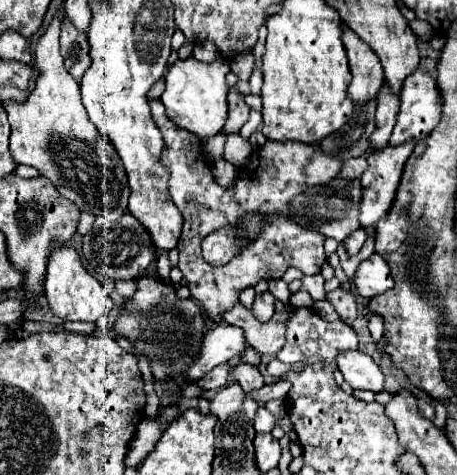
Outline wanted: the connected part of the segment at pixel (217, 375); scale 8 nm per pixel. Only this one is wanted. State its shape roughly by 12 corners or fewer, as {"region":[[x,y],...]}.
{"region":[[214,367],[198,385],[208,391],[228,383],[230,367]]}

